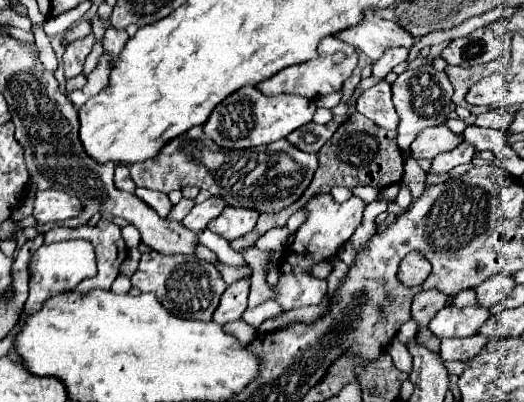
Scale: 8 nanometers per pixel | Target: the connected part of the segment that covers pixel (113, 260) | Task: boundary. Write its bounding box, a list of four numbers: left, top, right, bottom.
[44,219,128,293]

